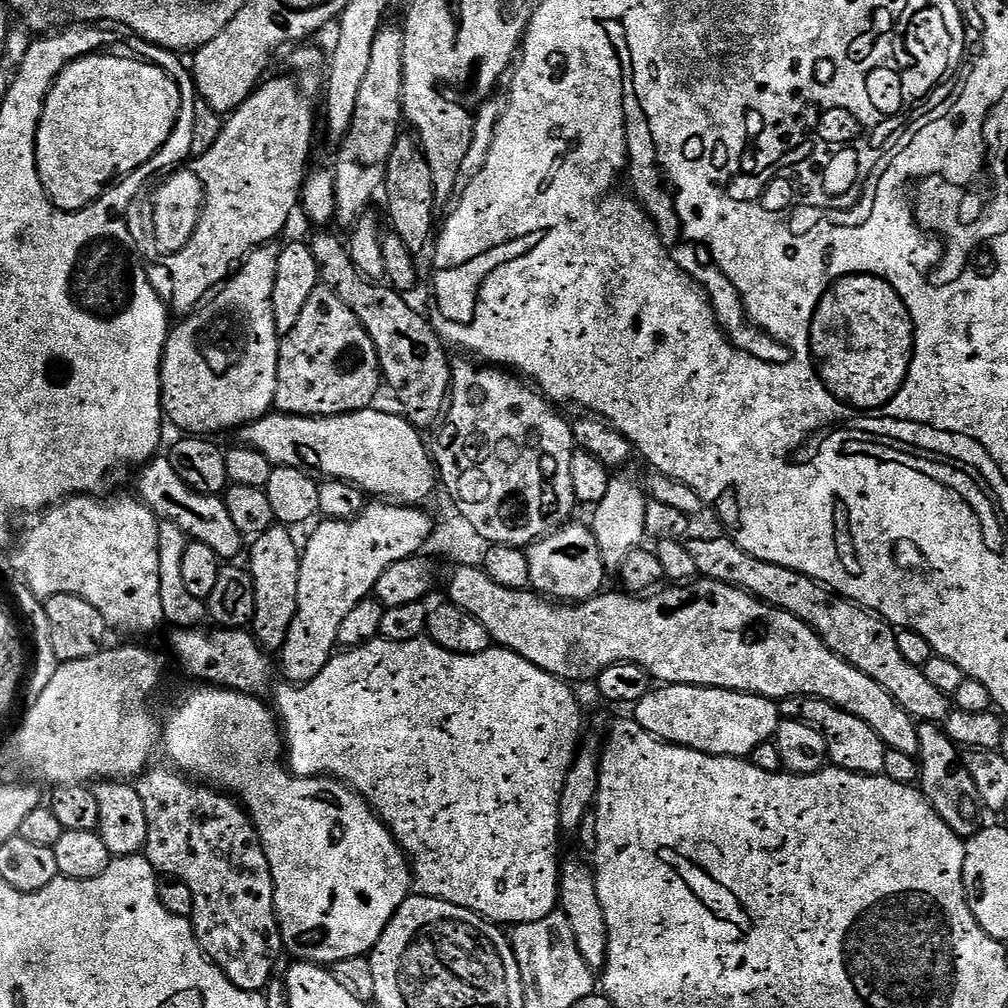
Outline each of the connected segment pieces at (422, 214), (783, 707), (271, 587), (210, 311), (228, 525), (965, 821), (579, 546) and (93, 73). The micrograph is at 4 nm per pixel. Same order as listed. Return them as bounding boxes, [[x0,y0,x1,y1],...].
[[383,134,438,257],[779,696,888,776],[250,526,301,654],[160,246,281,437],[139,458,242,562],[917,723,986,838],[527,522,606,602],[36,54,179,212]]

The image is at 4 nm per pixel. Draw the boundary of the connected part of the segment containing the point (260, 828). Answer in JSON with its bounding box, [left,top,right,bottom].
[164,686,414,966]

